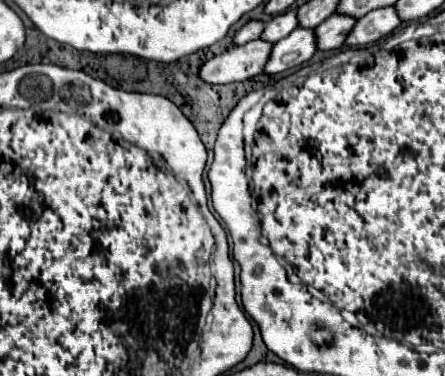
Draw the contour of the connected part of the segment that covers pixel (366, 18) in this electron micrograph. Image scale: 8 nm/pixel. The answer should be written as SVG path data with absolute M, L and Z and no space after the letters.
M395 5L373 9L367 15L363 15L361 19L357 19L357 21L359 23L355 23L353 31L349 33L349 37L345 41L347 47L371 45L371 43L383 39L385 35L393 33L401 25L401 19L397 15Z

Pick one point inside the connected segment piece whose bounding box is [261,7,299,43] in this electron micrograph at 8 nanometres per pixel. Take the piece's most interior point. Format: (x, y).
(280, 26)

